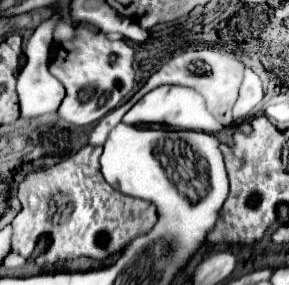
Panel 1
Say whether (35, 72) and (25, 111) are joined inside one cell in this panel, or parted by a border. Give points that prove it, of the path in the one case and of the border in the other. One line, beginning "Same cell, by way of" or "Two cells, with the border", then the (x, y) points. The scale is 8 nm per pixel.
Same cell, by way of (28, 106)

